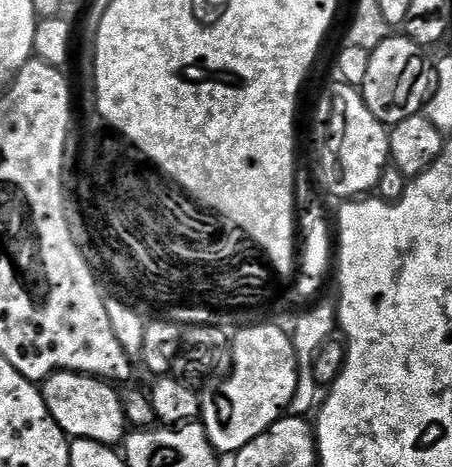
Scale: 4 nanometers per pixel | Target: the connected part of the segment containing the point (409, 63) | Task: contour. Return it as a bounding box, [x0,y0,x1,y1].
[361,35,433,127]

